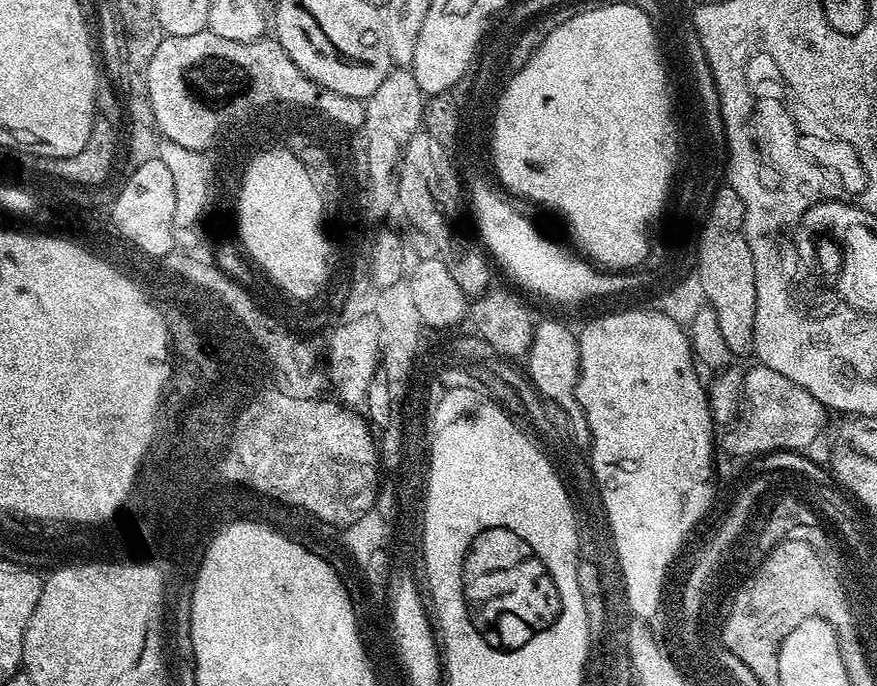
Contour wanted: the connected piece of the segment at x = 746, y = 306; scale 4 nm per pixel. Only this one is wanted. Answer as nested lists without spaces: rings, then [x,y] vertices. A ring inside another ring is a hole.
[[[709,222],[710,234],[704,238],[703,243],[703,281],[704,288],[708,289],[708,295],[717,311],[718,326],[722,329],[722,336],[726,338],[726,344],[730,346],[733,357],[748,356],[752,352],[754,344],[754,322],[756,321],[756,271],[754,270],[754,258],[750,254],[750,246],[746,242],[746,234],[738,234],[736,222],[732,222],[732,228],[718,230],[720,224],[714,226]]]

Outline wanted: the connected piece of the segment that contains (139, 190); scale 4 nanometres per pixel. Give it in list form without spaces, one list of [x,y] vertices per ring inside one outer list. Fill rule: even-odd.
[[[163,159],[161,164],[144,164],[141,172],[136,172],[133,180],[128,180],[128,188],[122,189],[122,197],[118,205],[120,228],[123,228],[123,239],[140,252],[148,256],[164,258],[173,251],[172,202],[174,199],[174,181],[169,161]]]

